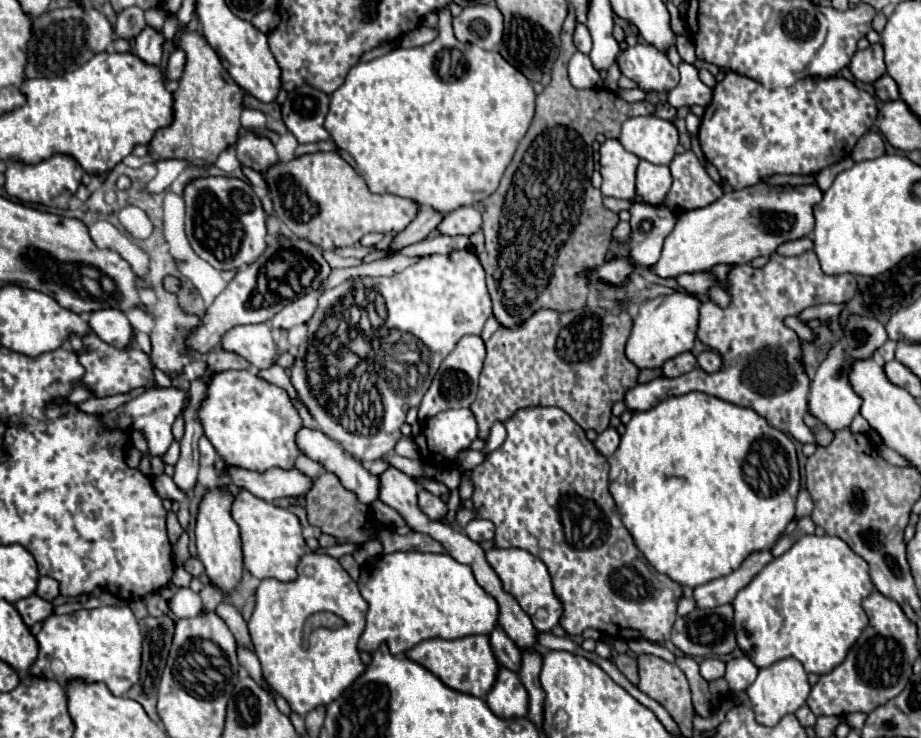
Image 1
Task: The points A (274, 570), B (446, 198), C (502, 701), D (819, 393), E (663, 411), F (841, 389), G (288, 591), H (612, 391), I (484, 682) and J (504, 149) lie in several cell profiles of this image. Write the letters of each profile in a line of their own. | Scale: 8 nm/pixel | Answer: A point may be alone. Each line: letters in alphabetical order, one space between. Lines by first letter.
A
B J
C
D F
E
G
H
I

